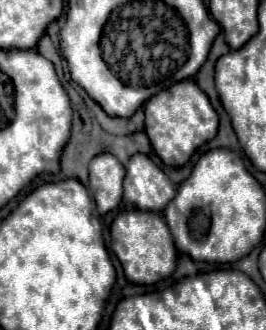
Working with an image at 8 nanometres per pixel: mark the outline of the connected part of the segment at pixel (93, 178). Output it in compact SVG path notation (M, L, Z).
M99 154L89 164L89 190L95 196L97 212L103 216L117 208L123 194L125 168L113 154Z

